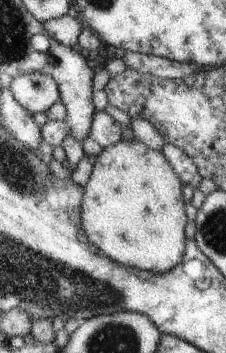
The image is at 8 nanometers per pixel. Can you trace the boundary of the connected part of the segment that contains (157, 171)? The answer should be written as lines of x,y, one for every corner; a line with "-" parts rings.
134,138
120,139
119,143
103,148
95,159
92,174
83,186
81,204
81,227
88,240
117,263
155,273
171,271
182,262
187,239
184,227
189,219
182,197
184,184
164,153

